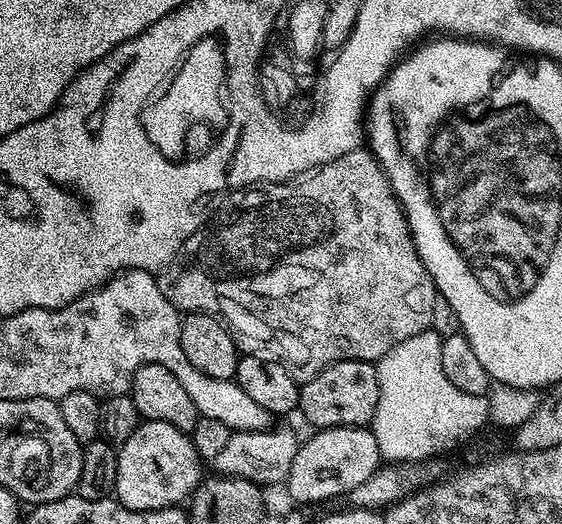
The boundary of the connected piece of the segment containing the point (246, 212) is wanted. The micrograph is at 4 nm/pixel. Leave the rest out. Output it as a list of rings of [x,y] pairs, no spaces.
[[[357,149],[346,153],[334,161],[324,163],[301,179],[304,179],[301,183],[268,181],[263,185],[249,186],[241,194],[245,194],[241,199],[234,200],[225,209],[225,215],[217,214],[214,221],[205,222],[203,227],[197,228],[195,235],[188,236],[170,265],[165,266],[158,275],[166,301],[173,303],[177,311],[215,313],[237,336],[245,335],[250,342],[261,347],[257,347],[261,352],[291,365],[291,373],[297,381],[312,379],[325,367],[341,363],[344,359],[360,359],[364,363],[380,360],[386,353],[390,353],[390,349],[394,349],[394,345],[406,341],[406,337],[414,337],[431,328],[434,301],[438,298],[434,281],[416,252],[404,209],[396,200],[390,181],[371,150]]]

